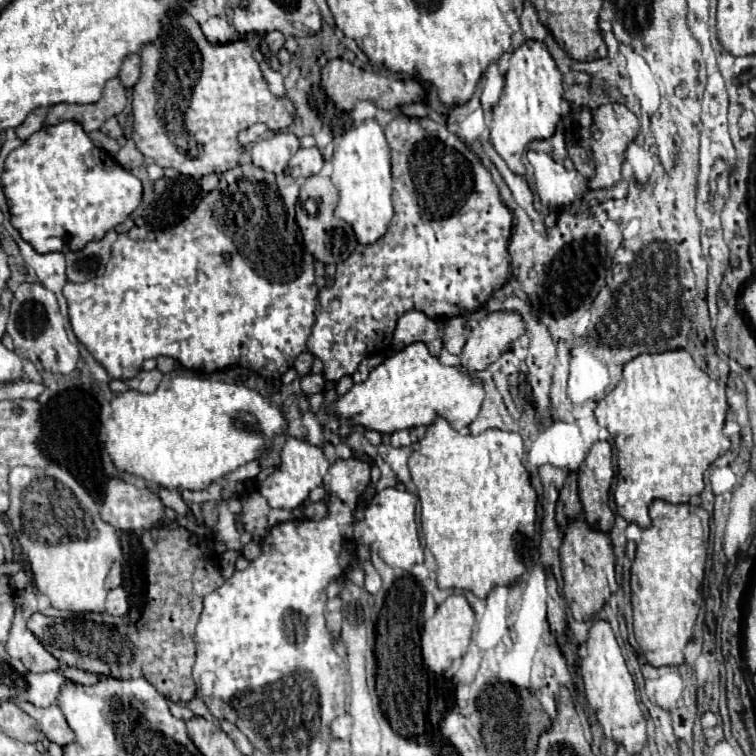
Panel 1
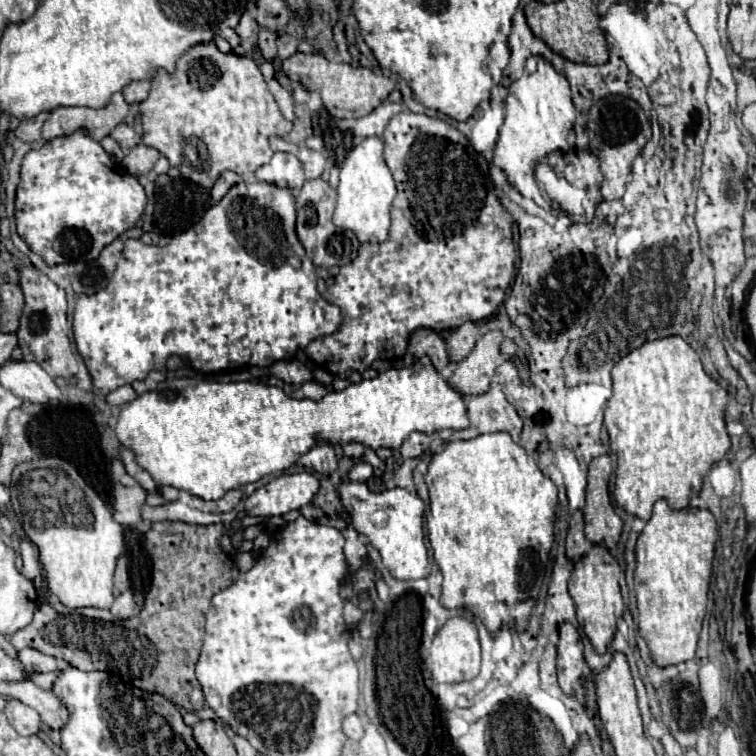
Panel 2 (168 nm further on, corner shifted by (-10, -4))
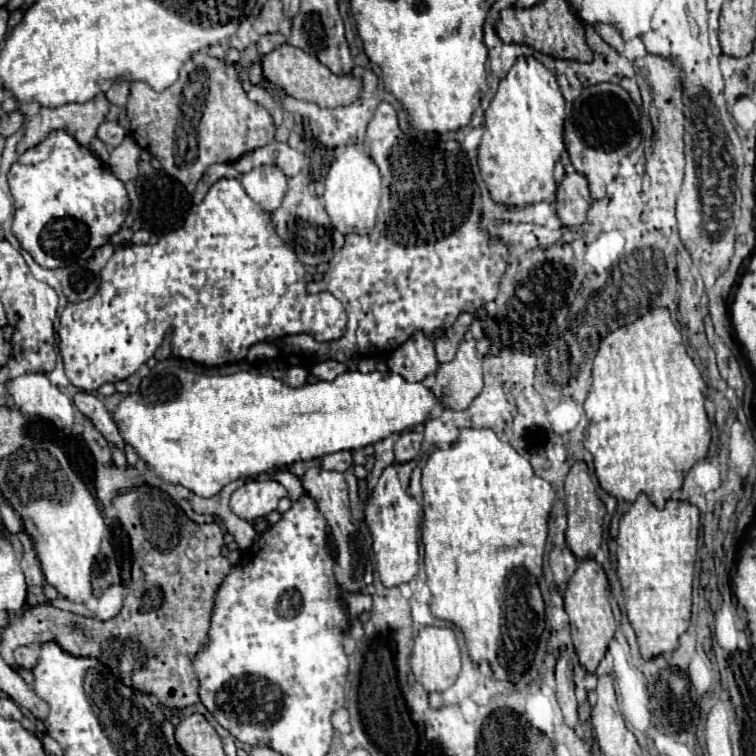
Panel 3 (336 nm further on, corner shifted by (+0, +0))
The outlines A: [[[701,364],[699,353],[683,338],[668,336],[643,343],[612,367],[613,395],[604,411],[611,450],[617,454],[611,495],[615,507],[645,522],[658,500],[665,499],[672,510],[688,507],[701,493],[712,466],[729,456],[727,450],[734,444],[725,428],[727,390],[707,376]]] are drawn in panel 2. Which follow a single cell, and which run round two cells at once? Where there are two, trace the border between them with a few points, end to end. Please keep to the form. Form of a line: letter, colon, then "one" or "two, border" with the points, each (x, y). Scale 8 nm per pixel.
A: one

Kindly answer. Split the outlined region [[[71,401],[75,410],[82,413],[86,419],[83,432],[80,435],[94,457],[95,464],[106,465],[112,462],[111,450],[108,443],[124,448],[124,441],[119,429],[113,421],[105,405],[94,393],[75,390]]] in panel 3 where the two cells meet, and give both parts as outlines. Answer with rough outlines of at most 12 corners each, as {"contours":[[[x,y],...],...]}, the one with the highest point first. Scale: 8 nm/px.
{"contours":[[[75,390],[75,410],[108,443],[124,448],[112,414],[94,393]],[[89,418],[80,436],[95,464],[110,464],[107,440]]]}

